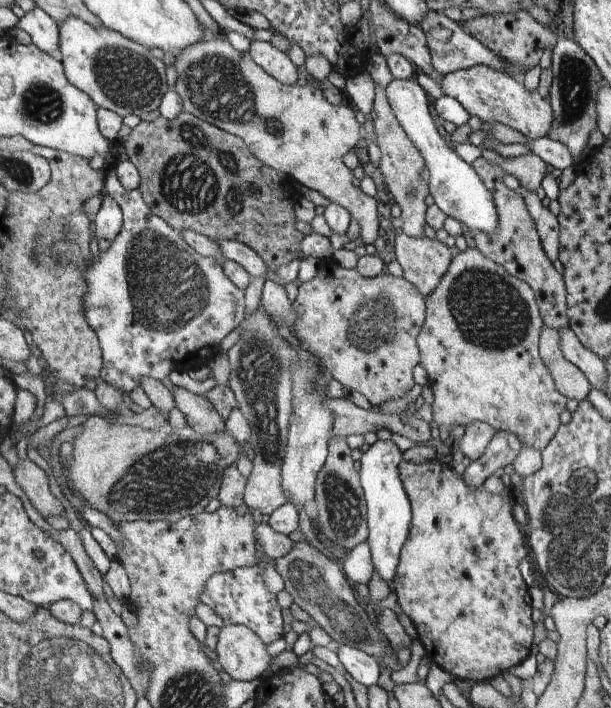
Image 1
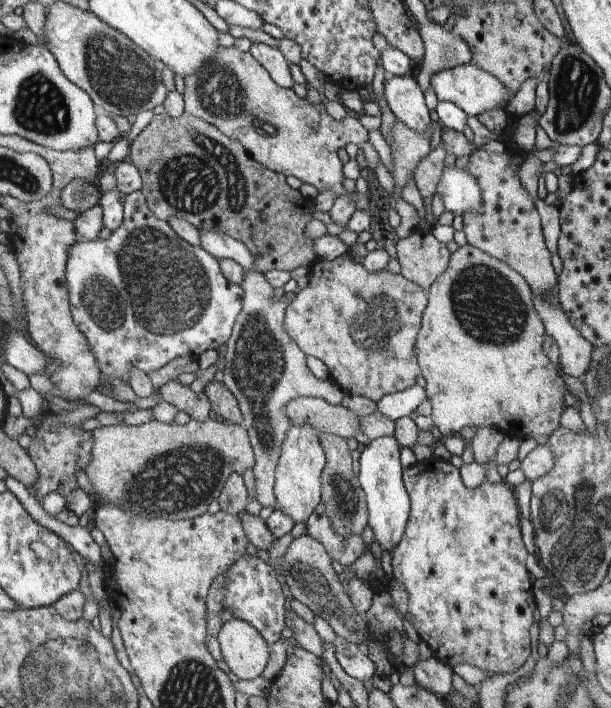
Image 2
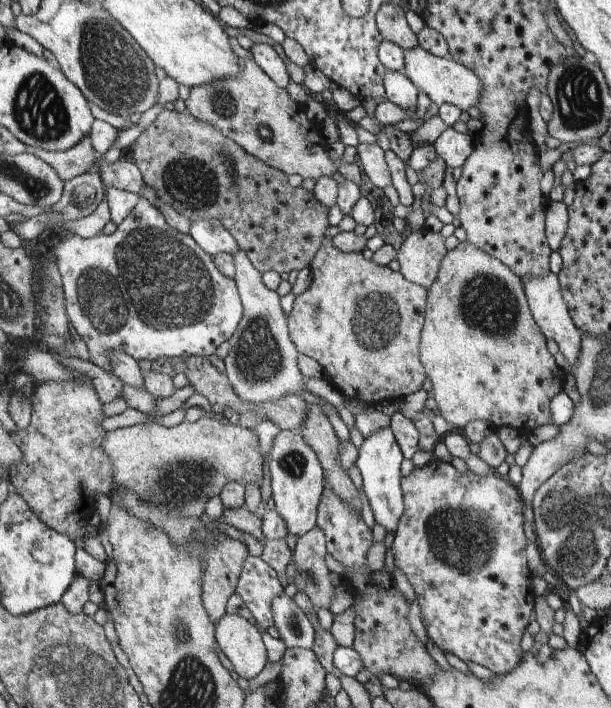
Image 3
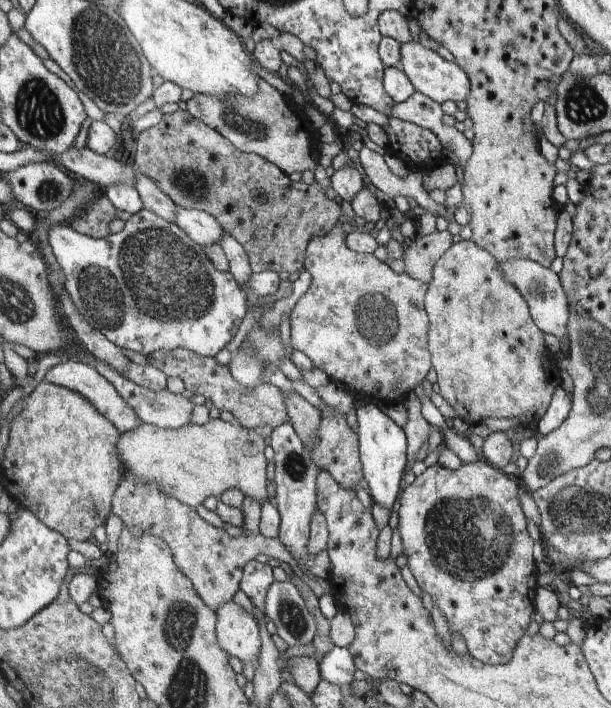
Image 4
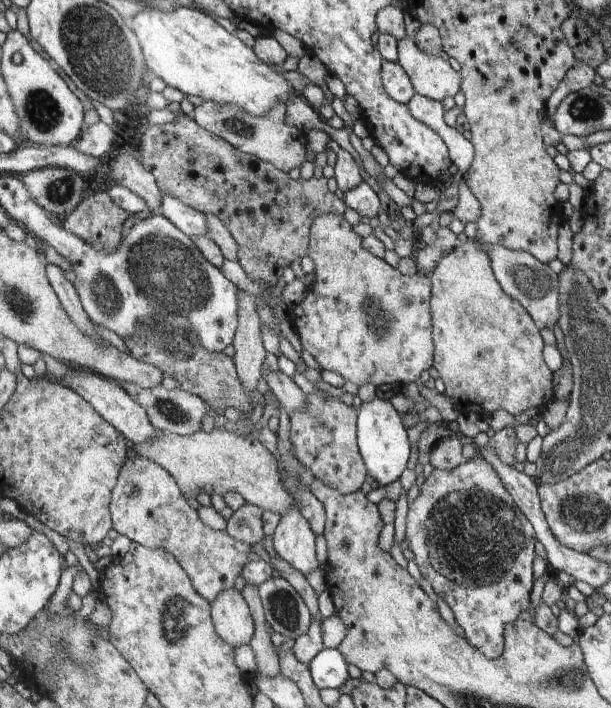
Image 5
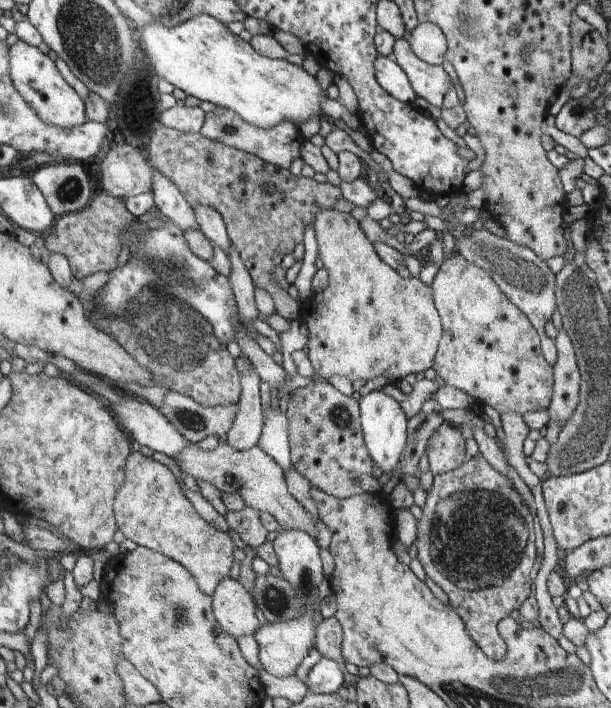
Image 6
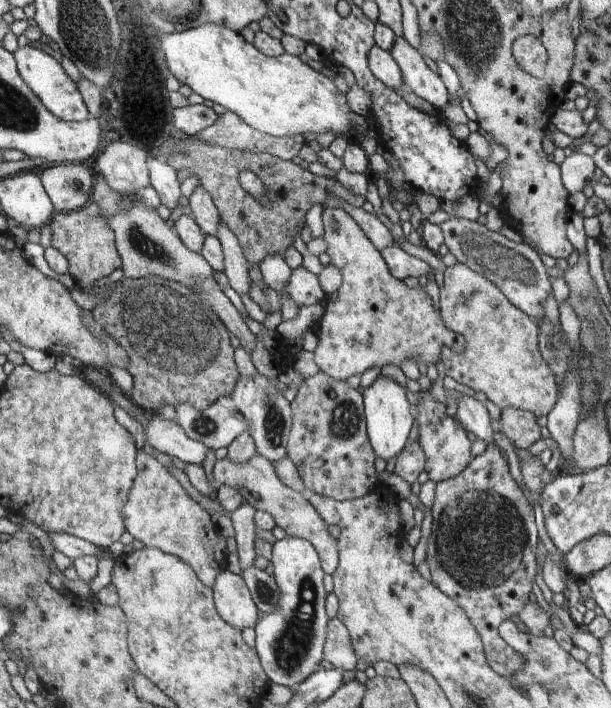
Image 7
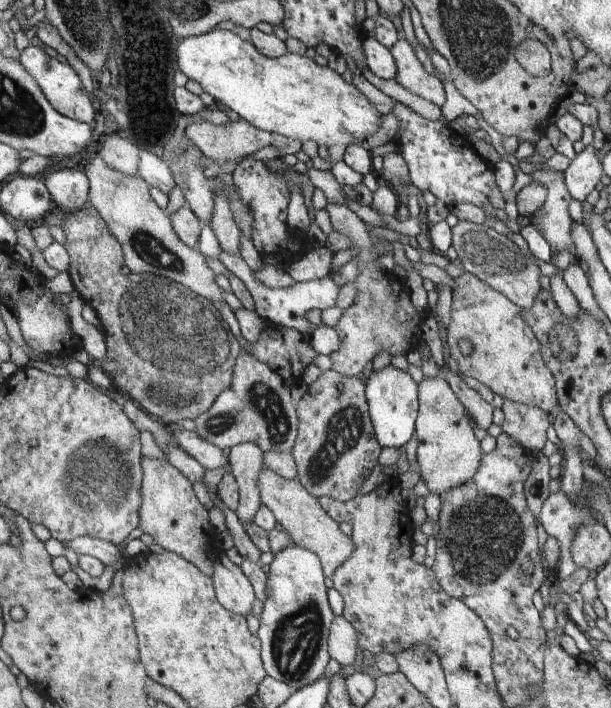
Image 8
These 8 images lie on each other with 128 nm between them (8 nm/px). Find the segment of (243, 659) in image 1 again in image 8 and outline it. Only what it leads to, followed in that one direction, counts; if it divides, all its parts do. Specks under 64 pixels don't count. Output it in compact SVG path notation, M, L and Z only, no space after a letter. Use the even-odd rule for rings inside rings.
M226 553L220 554L212 577L215 579L216 598L219 602L229 611L246 617L257 596L254 584L244 574L242 567L231 562Z

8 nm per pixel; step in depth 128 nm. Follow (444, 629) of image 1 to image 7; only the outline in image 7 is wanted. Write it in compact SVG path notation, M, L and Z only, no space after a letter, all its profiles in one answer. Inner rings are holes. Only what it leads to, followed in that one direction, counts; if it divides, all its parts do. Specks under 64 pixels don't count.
M490 443L485 451L454 478L435 488L433 522L425 558L432 582L455 599L483 639L487 663L504 677L525 667L525 656L499 633L504 621L520 614L529 603L536 578L534 510L516 484L501 448Z

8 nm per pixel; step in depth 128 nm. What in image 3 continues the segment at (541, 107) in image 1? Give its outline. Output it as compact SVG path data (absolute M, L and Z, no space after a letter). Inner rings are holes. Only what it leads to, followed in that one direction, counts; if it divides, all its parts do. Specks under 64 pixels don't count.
M420 45L413 49L406 49L405 67L407 77L415 83L419 89L430 98L436 106L447 103L456 105L462 111L467 111L470 106L478 106L480 98L482 98L484 86L482 80L478 78L475 71L465 67L463 63L459 63L454 58L437 57L430 51L426 51Z

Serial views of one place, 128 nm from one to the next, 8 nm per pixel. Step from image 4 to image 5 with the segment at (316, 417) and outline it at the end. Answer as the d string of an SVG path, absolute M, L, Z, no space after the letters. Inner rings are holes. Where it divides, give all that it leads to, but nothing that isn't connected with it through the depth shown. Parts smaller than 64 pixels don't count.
M262 368L262 374L266 379L269 390L273 392L279 405L284 407L288 414L302 410L305 394L300 387L294 383L293 378L288 377L284 372L280 371L280 369L268 371Z

